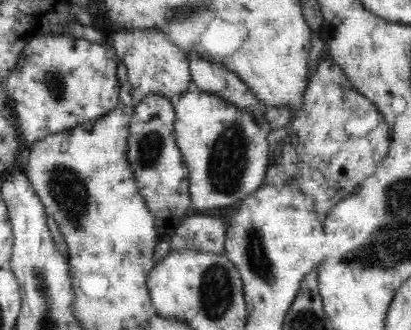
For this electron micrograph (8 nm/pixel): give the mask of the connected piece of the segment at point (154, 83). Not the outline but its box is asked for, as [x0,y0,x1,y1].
[112,29,192,107]

